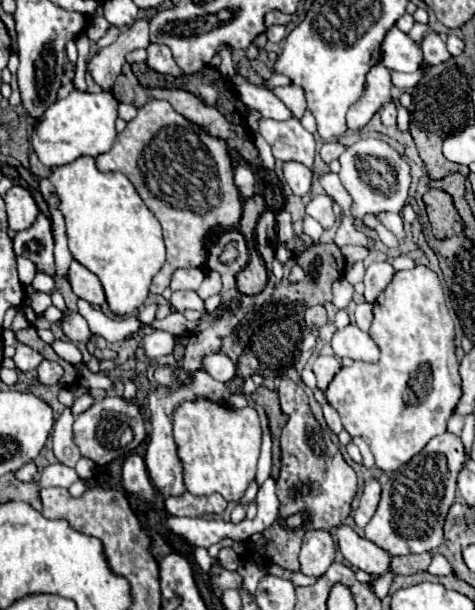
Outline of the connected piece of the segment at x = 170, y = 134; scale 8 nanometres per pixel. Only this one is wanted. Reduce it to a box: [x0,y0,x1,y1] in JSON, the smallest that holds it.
[96,100,242,294]

